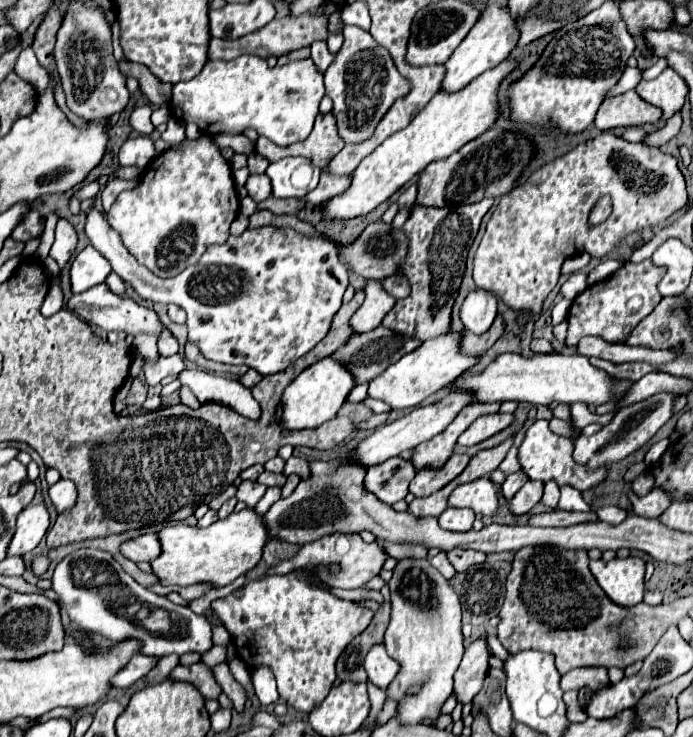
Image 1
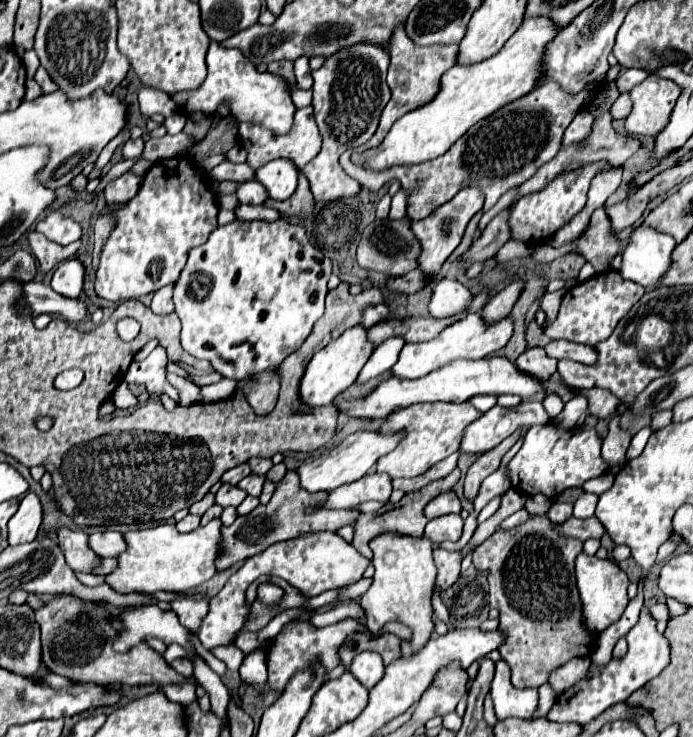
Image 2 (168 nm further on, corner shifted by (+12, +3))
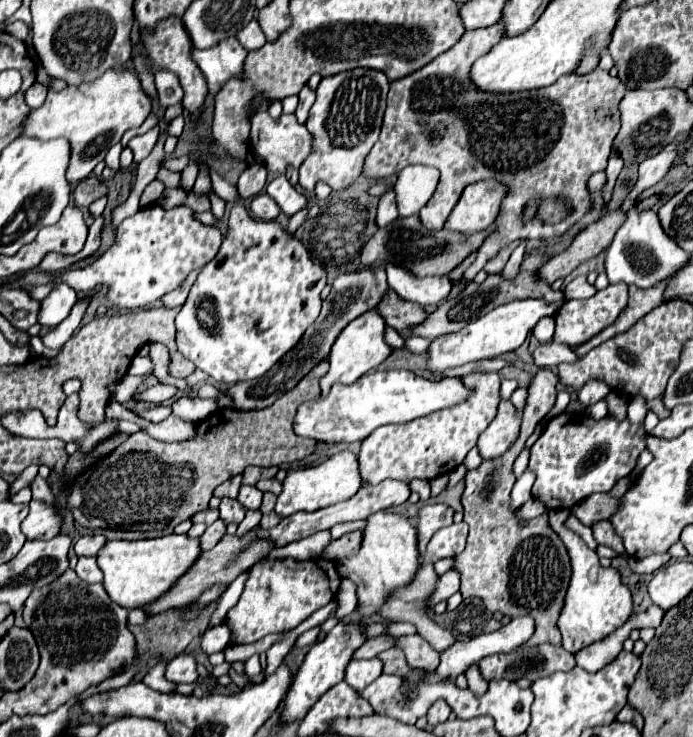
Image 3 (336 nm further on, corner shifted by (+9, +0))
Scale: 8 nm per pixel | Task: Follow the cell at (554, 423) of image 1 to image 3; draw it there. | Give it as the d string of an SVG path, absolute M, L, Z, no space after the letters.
M591 380L591 384L585 384L579 392L579 402L589 406L589 404L595 404L599 402L605 394L609 394L609 388L607 384L599 384L597 380Z

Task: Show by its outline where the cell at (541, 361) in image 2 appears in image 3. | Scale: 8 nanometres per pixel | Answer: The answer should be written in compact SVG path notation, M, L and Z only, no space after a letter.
M539 368L527 388L527 404L523 408L523 424L517 442L507 454L495 460L483 460L479 468L465 474L465 492L461 496L465 522L469 524L467 548L455 558L453 568L461 572L463 598L483 598L489 610L499 610L503 616L519 618L531 616L535 620L533 636L519 646L519 650L535 648L543 642L561 646L561 632L557 620L565 606L565 594L571 580L571 558L563 540L549 524L548 511L531 522L515 520L509 510L509 492L515 484L511 474L513 460L525 446L535 426L555 406L557 376L549 368Z

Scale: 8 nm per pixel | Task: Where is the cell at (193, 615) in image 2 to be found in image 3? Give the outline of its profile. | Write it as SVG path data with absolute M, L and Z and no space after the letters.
M225 624L211 626L201 636L201 650L207 654L221 652L229 644L229 628Z

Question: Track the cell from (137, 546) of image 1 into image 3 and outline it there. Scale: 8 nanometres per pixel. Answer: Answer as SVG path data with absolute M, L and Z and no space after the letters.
M101 534L95 536L81 536L75 544L77 556L97 556L97 552L107 544L107 538Z

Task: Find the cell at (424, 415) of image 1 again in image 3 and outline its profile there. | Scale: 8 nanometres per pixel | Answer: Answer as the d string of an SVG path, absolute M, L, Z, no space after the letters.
M343 450L317 466L293 470L291 474L287 474L287 478L283 480L283 492L277 498L275 512L285 518L299 510L307 510L307 512L319 510L319 508L325 508L325 506L331 506L331 504L351 498L359 488L361 488L359 460L351 450Z

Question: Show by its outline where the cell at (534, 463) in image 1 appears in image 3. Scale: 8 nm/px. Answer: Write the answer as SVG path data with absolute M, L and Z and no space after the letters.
M563 412L555 416L553 420L549 420L539 440L531 446L529 470L535 474L535 484L531 490L533 498L541 500L551 510L551 508L573 508L589 494L609 492L619 478L627 476L635 468L639 452L645 450L643 436L645 436L643 426L631 426L629 420L617 422L613 416L605 416L603 420L593 420L589 414L577 414L577 412L575 414Z

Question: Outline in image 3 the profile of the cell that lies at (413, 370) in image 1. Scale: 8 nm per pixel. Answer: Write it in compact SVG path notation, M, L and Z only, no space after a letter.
M537 298L515 300L511 304L503 304L499 308L493 308L485 316L469 322L459 332L451 332L451 334L445 334L441 338L435 338L431 342L431 346L427 348L427 366L425 366L425 370L431 372L431 374L441 374L449 368L457 368L457 366L477 362L477 360L497 358L501 354L513 352L515 348L519 348L525 342L529 330L537 324L539 318L553 316L559 308L561 308L561 304L547 304L545 300L537 300Z

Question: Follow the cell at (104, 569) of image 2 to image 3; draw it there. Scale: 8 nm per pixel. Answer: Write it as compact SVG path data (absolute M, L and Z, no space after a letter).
M79 558L77 562L77 568L75 568L77 576L83 580L83 582L103 582L103 572L101 568L97 566L97 558Z

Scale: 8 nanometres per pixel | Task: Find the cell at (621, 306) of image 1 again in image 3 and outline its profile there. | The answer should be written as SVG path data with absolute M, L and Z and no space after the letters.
M609 284L605 290L599 290L595 296L587 300L567 300L567 304L563 304L555 314L557 328L555 328L553 340L567 346L585 344L587 340L597 336L603 328L611 326L619 318L619 314L627 308L627 302L629 302L627 284Z

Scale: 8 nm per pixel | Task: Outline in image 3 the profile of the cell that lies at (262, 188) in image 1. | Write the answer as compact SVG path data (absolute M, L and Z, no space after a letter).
M257 194L251 202L249 202L249 210L253 212L253 216L257 216L259 220L275 220L279 216L279 206L265 194Z

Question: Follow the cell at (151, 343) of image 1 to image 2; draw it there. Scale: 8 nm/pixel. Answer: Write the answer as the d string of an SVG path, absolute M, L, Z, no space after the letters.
M120 319L118 321L118 335L124 339L124 341L132 341L136 335L138 335L138 329L140 325L134 321L134 319Z

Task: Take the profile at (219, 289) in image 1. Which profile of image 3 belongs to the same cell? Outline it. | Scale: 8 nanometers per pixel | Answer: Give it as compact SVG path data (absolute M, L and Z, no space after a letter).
M237 202L229 216L229 230L217 256L207 262L185 304L177 314L177 348L197 368L207 372L215 382L229 386L263 376L279 362L317 320L321 312L321 290L327 284L327 270L309 258L307 248L291 236L277 220L253 220L243 202Z

